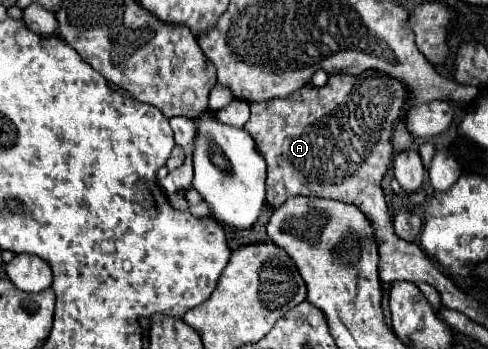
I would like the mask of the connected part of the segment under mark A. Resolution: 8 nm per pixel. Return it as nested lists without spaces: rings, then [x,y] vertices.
[[[367,69],[361,75],[331,75],[327,85],[321,89],[305,85],[303,89],[295,91],[291,97],[285,99],[269,99],[251,103],[251,119],[245,123],[245,131],[253,137],[259,153],[267,161],[267,203],[277,209],[289,197],[305,195],[305,197],[325,197],[343,203],[351,203],[361,209],[363,215],[371,221],[373,237],[379,247],[379,277],[385,283],[393,283],[397,279],[405,281],[425,281],[433,285],[439,295],[441,303],[449,309],[463,313],[463,291],[447,279],[439,267],[415,245],[403,241],[395,235],[391,215],[383,197],[381,181],[389,169],[393,159],[393,145],[391,135],[395,123],[407,109],[407,87],[399,83],[399,79],[385,75],[375,69]]]

